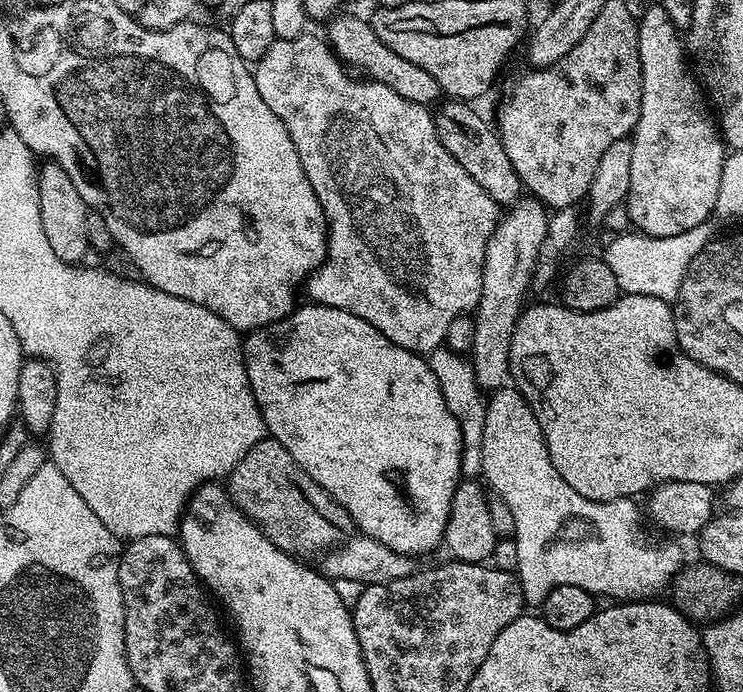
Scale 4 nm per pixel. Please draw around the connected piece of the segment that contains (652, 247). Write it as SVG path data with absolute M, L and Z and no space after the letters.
M705 222L694 226L694 230L686 230L670 238L654 238L645 236L639 230L627 230L609 242L608 249L602 252L602 259L610 266L610 270L614 270L614 278L618 278L621 293L672 302L682 286L682 278L686 278L690 262L714 238L710 225Z

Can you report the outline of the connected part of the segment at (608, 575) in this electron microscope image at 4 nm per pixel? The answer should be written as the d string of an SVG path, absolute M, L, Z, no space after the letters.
M502 387L487 397L486 426L482 426L482 476L494 495L506 502L514 517L514 571L522 586L525 605L543 605L546 594L550 594L554 586L582 586L582 590L597 598L609 596L612 602L640 602L655 597L652 595L667 584L669 587L685 567L686 560L678 545L651 544L640 532L640 512L635 499L591 500L566 486L566 478L562 478L562 474L554 470L554 462L550 462L550 450L532 405L515 387Z

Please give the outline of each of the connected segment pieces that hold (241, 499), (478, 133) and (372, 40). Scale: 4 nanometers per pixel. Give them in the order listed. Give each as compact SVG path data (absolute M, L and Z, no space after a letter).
M259 440L250 454L246 454L246 458L242 458L242 462L238 462L238 466L234 466L234 470L228 473L226 491L236 509L249 516L262 530L262 534L266 534L266 538L278 546L278 550L288 552L291 556L308 558L304 556L311 552L323 554L340 547L354 536L354 525L348 511L334 498L330 498L330 494L326 494L326 490L322 490L322 486L318 486L318 482L314 482L314 478L310 478L310 474L306 474L298 462L294 462L294 458L290 458L286 446L277 440Z
M445 99L434 112L436 133L458 166L462 166L462 170L466 170L466 174L470 174L474 182L478 182L478 186L482 186L482 190L486 190L498 206L511 206L521 199L520 179L510 158L506 158L497 129L492 126L487 128L483 118L472 107L471 103L462 100Z
M337 14L327 21L326 28L328 28L327 43L349 69L363 74L369 80L377 80L379 84L390 86L394 94L402 94L402 98L415 104L432 106L441 99L442 93L438 82L430 78L430 74L422 70L422 66L414 66L414 62L394 54L394 50L390 50L390 46L386 46L386 42L382 42L382 38L374 34L372 25L367 19L360 19L351 14L345 16Z

